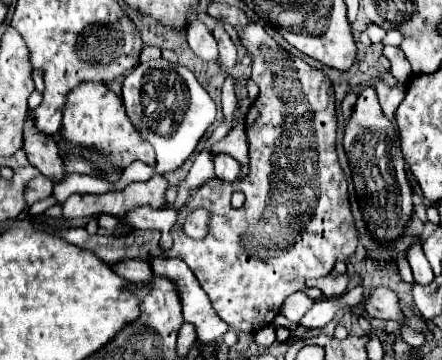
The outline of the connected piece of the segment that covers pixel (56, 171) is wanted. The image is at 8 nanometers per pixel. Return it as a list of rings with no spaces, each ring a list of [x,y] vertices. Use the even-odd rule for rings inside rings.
[[[30,113],[24,119],[24,151],[28,161],[42,171],[48,179],[54,183],[64,179],[64,167],[58,153],[58,145],[54,137],[46,137],[46,133],[38,133],[38,127],[34,125],[34,117]]]

